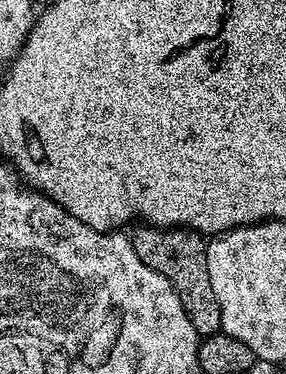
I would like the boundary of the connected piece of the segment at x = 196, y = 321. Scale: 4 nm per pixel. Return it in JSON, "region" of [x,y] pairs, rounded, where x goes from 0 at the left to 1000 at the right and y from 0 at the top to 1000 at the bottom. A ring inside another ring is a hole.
{"region":[[[486,604],[455,634],[479,690],[493,690],[507,711],[549,722],[549,733],[591,743],[605,775],[619,775],[619,797],[633,797],[633,818],[647,818],[647,840],[661,840],[661,861],[675,861],[675,882],[689,882],[699,901],[748,898],[769,885],[773,818],[759,818],[759,786],[745,786],[745,754],[731,743],[724,642],[664,610],[538,604]]]}

